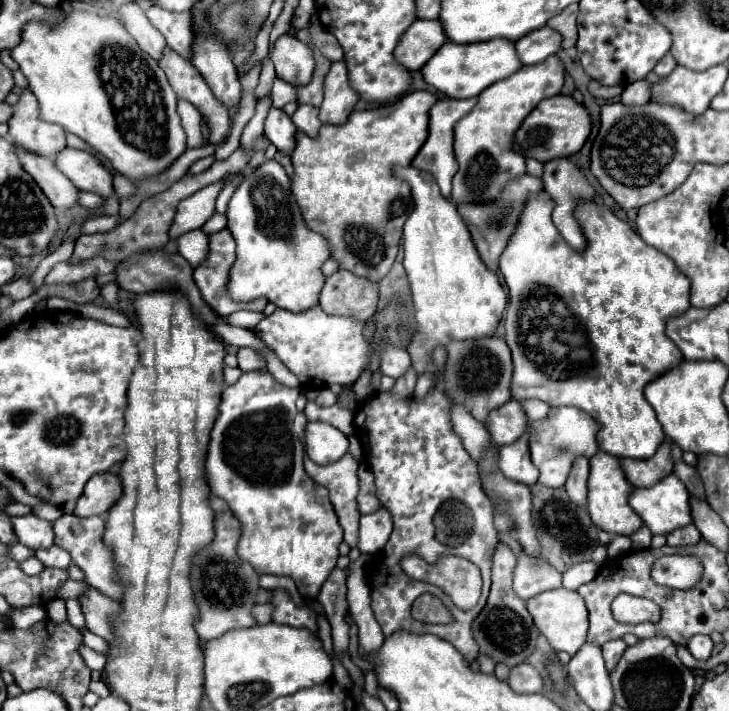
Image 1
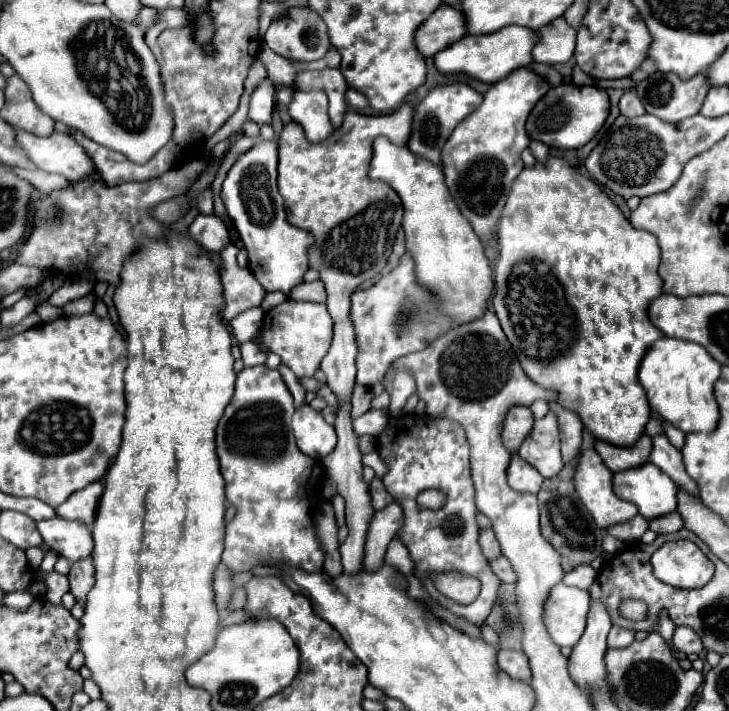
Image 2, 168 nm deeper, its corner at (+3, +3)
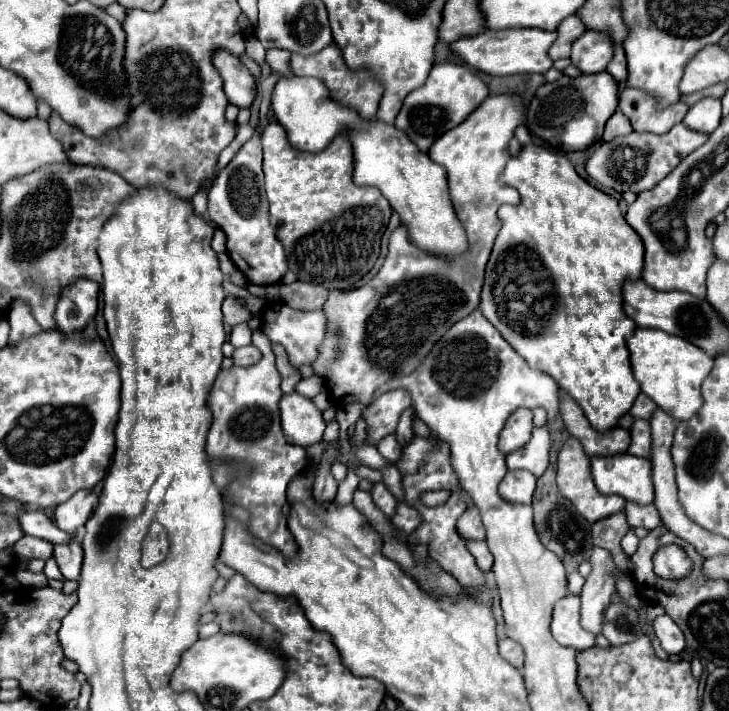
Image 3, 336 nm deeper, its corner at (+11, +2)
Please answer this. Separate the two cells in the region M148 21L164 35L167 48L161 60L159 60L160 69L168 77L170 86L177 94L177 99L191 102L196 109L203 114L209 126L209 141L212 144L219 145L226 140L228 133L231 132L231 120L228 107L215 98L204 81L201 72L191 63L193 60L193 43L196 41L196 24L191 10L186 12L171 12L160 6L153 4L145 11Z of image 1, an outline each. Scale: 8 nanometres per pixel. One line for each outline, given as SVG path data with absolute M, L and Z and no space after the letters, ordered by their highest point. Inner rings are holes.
M153 4L145 11L148 21L164 35L167 47L179 56L193 60L193 43L196 41L196 24L191 10L171 12Z
M169 47L166 48L162 59L159 60L159 66L168 77L170 86L172 86L174 93L177 94L177 99L191 102L200 111L200 114L203 114L203 117L205 117L209 126L209 141L216 145L224 142L232 127L230 116L228 116L229 109L211 93L201 72L198 72L191 61L182 58L182 56L179 56L177 52L174 52Z

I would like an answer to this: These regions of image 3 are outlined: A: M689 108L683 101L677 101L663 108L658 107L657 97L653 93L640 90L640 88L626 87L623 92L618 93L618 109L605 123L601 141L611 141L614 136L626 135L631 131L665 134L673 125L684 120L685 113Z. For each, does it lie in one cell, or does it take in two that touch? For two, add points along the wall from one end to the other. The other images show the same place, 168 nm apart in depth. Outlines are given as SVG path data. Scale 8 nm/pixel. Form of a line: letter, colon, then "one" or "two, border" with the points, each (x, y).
A: two, border (618, 109), (628, 118), (633, 130)

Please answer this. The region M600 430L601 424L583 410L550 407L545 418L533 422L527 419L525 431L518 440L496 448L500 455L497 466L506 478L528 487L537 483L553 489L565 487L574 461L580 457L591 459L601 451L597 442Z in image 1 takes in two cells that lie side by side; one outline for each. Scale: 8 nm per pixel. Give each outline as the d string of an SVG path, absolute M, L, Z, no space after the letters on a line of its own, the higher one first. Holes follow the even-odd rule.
M550 407L545 418L533 421L529 449L532 462L539 471L537 483L553 489L565 487L574 461L580 457L591 459L601 451L597 442L600 430L601 424L593 416L574 407Z
M527 419L525 431L518 440L496 448L500 455L497 466L502 474L528 487L537 484L539 478L539 471L532 462L529 449L531 423L531 419Z

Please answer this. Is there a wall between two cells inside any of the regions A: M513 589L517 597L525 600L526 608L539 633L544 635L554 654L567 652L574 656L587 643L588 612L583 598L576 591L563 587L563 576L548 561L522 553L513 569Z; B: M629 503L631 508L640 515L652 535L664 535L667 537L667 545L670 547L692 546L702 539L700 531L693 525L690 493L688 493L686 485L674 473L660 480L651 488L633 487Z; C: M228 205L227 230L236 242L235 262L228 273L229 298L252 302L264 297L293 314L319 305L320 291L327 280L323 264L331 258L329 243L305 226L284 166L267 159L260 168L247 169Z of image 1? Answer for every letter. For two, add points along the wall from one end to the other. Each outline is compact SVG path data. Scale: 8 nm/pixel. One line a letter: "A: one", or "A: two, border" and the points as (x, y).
A: two, border (562, 587), (541, 591), (525, 601)
B: two, border (692, 524), (689, 523), (674, 529), (667, 537)
C: one

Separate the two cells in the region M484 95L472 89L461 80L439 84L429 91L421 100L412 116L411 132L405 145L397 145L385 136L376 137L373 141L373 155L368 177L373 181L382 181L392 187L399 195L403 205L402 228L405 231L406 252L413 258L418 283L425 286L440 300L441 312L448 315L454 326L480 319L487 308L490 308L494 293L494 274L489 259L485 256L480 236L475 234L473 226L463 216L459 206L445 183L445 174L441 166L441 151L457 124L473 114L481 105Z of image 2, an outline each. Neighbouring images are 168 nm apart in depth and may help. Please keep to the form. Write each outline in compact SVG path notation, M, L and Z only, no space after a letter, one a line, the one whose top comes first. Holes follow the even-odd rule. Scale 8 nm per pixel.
M461 80L439 84L438 87L431 89L421 103L414 107L411 132L406 143L409 150L414 155L427 159L427 162L441 165L441 151L444 150L445 143L448 143L449 136L453 134L457 124L477 110L483 97L483 94Z
M385 136L376 137L373 141L373 155L368 177L373 181L382 181L392 187L399 195L403 205L402 228L405 231L406 252L413 258L418 283L425 286L440 300L441 312L448 315L454 326L480 319L487 308L490 308L494 293L494 274L489 259L485 256L480 236L475 234L473 226L463 216L459 206L445 183L442 166L427 162L419 155L414 155L405 145L397 145Z

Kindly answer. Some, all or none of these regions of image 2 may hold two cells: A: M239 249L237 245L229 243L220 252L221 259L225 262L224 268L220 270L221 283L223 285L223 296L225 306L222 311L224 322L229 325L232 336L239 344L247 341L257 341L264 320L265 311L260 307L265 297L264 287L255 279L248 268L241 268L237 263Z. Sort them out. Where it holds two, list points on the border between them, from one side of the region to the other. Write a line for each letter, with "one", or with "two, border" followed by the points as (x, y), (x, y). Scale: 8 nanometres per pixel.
A: two, border (259, 307), (249, 308), (226, 322)

